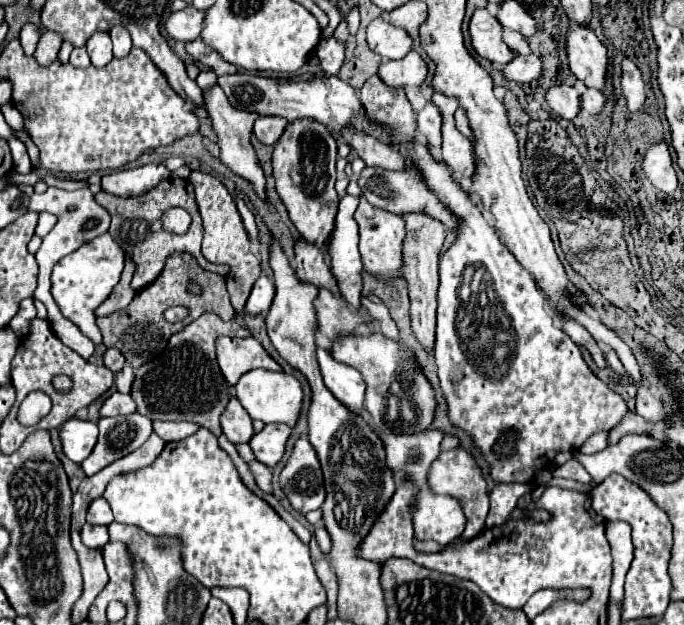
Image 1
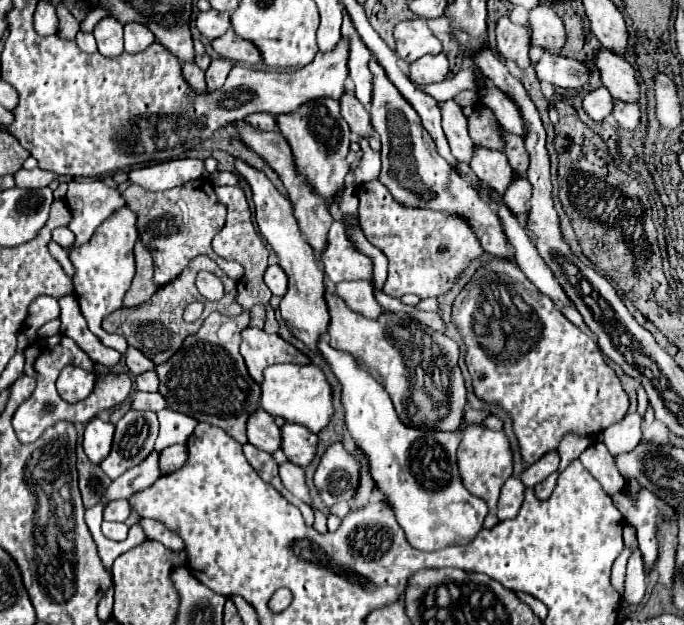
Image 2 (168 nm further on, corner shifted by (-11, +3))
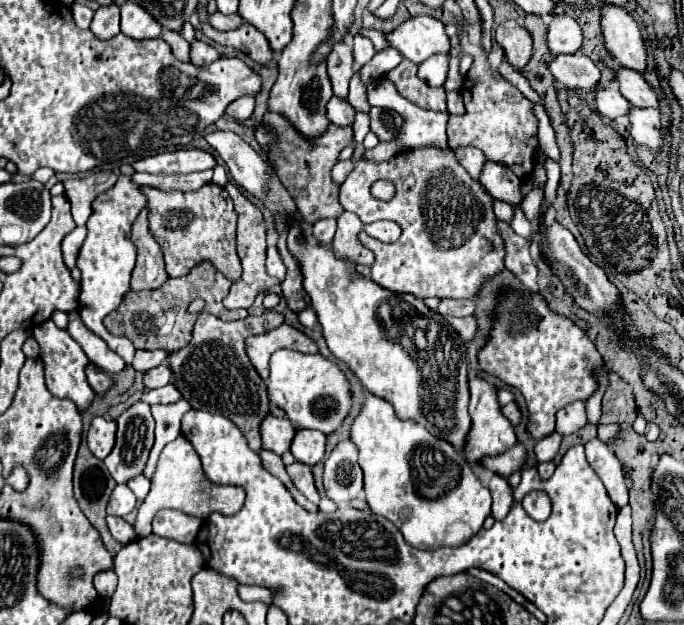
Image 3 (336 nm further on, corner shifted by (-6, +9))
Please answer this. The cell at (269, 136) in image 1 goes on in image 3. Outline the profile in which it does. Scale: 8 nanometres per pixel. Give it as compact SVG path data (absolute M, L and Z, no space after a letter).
M240 97L228 105L226 115L234 117L238 121L244 121L252 115L252 111L254 111L254 97Z

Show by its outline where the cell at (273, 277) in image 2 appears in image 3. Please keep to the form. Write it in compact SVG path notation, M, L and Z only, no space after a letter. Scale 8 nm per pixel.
M270 247L270 249L268 249L266 269L268 269L268 273L270 273L272 277L278 277L280 281L282 281L282 279L284 279L284 275L286 275L286 267L284 267L282 257L280 257L280 253L278 253L278 249L276 249L276 247Z

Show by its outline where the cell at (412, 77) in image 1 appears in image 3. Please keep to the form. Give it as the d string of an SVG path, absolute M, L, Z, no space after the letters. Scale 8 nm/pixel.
M434 55L430 61L418 65L418 75L430 87L442 87L448 75L448 55Z

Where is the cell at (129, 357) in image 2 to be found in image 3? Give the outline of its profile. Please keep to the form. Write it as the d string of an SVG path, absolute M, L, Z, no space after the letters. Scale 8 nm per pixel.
M158 349L158 351L136 351L136 357L134 357L132 367L134 367L136 371L146 373L146 371L150 371L150 369L162 365L168 357L170 357L170 353L164 351L164 349Z

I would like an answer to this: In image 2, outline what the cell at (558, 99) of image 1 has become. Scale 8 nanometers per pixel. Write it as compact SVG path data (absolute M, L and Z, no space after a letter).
M597 87L583 95L581 107L593 121L603 121L611 113L611 101L613 97L609 95L609 91L605 87Z

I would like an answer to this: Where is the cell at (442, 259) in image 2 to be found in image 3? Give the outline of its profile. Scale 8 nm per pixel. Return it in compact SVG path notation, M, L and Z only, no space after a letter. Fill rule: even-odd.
M416 147L406 153L398 153L388 161L368 161L360 159L346 181L340 185L340 201L346 211L352 211L360 217L362 223L372 223L380 219L396 221L402 229L402 235L394 243L374 241L370 235L360 233L360 241L374 251L372 279L394 291L394 293L414 293L420 299L440 297L440 299L472 299L484 283L494 279L500 271L504 271L504 239L498 233L496 217L492 211L492 197L486 193L480 181L472 179L466 169L458 163L452 149L436 149L436 147ZM376 179L388 179L396 185L396 197L392 201L378 201L370 195L370 185Z

